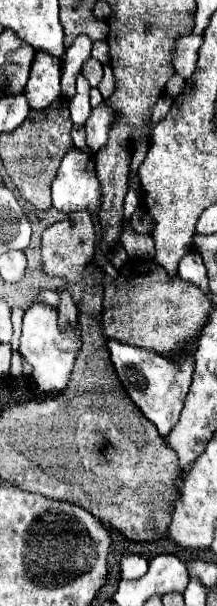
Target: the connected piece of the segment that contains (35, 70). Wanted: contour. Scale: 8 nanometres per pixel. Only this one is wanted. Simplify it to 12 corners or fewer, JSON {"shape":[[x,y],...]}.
{"shape":[[37,50],[25,86],[31,108],[59,96],[61,62]]}

